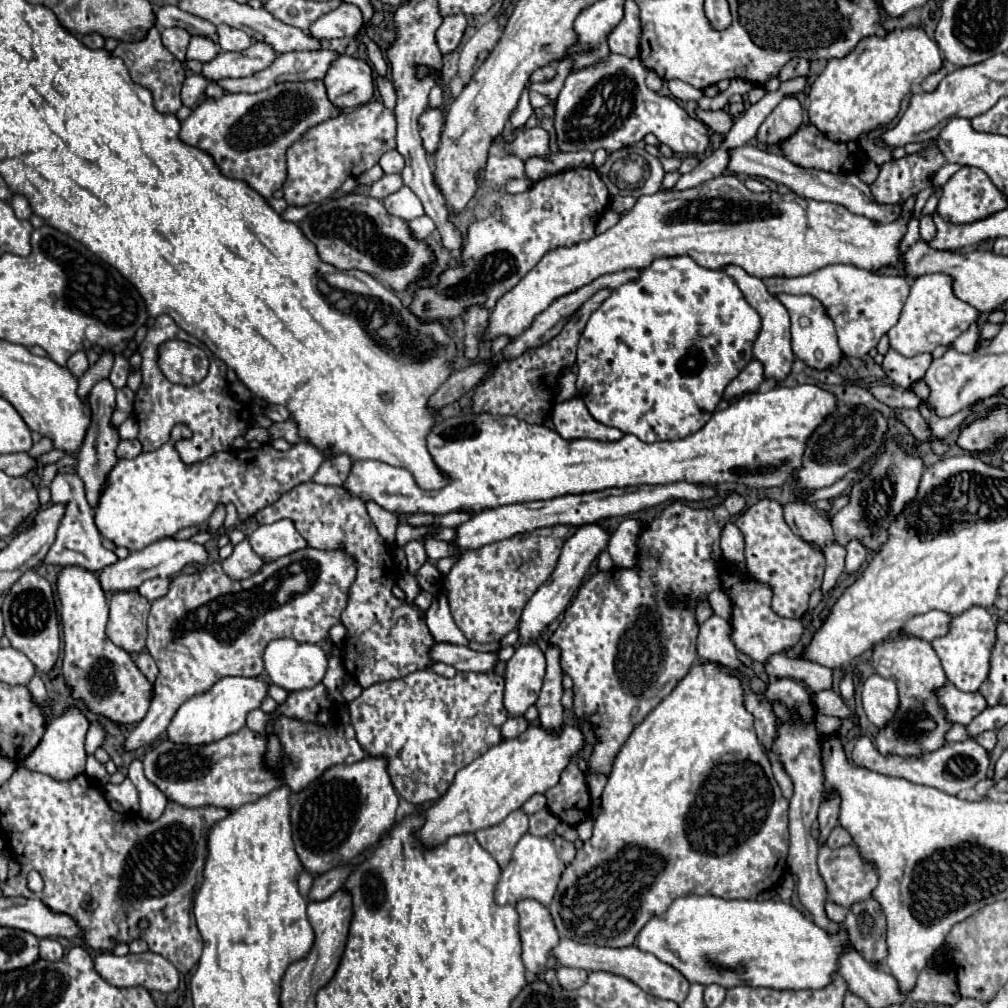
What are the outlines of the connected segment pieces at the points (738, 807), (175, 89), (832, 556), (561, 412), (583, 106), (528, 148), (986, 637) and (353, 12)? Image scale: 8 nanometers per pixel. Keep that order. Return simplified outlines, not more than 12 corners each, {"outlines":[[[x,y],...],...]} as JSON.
{"outlines":[[[691,666],[617,752],[557,932],[631,946],[755,900],[787,810],[739,678]],[[157,28],[141,42],[119,42],[133,82],[159,112],[177,114],[183,64]],[[845,546],[825,550],[827,568],[821,590],[827,593],[845,570]],[[581,398],[555,404],[553,426],[565,440],[619,440]],[[639,58],[571,72],[555,102],[561,152],[655,134],[681,156],[709,128],[645,86]],[[519,128],[509,154],[527,160],[549,154],[543,128]],[[979,606],[931,642],[947,680],[977,692],[997,618]],[[353,4],[321,16],[309,34],[319,40],[355,36],[363,26]]]}

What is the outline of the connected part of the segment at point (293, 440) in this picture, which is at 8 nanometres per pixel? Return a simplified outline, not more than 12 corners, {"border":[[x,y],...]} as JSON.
{"border":[[293,420],[273,424],[271,438],[285,438],[299,444],[305,438],[299,434]]}

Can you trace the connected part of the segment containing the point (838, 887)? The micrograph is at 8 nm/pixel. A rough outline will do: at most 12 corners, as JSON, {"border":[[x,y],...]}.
{"border":[[853,844],[821,846],[827,900],[849,908],[877,884]]}

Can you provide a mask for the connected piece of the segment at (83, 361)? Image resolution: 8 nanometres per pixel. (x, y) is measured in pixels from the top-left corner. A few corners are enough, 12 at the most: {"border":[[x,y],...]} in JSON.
{"border":[[75,352],[67,368],[73,376],[83,376],[89,370],[85,352]]}

